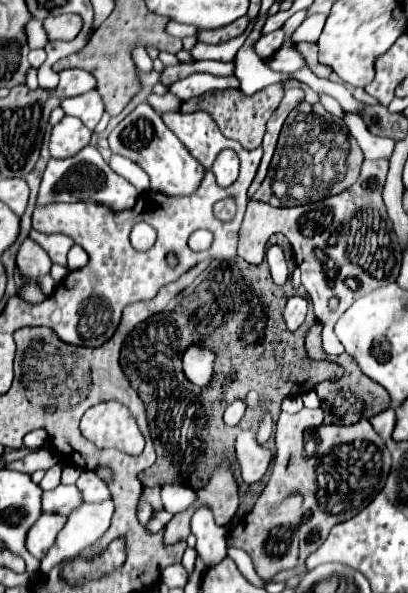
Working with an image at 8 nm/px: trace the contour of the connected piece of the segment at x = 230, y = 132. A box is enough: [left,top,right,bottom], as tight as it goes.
[197,84,285,150]

